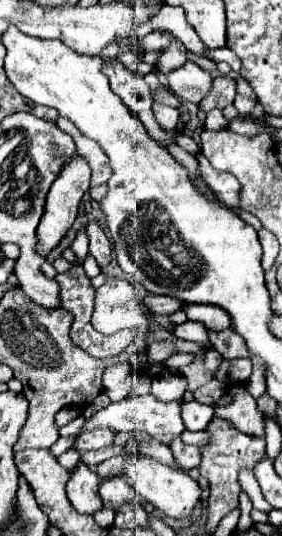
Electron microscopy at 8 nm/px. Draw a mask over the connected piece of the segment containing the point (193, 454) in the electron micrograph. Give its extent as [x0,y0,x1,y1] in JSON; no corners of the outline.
[170,439,200,471]

